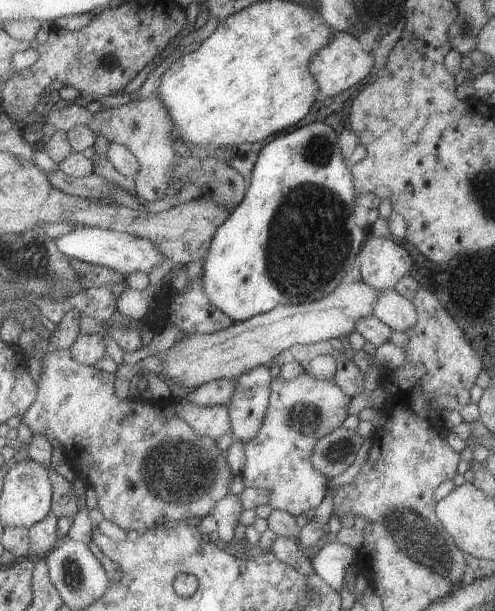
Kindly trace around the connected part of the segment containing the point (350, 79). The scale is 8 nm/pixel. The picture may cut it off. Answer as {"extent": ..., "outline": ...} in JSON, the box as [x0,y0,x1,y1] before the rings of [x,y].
{"extent":[308,31,376,99],"outline":[[[333,31],[333,36],[328,40],[323,48],[320,48],[308,62],[311,74],[315,76],[316,83],[319,84],[318,95],[320,99],[332,97],[344,89],[352,87],[360,79],[368,75],[376,59],[372,52],[366,52],[353,35]]]}

